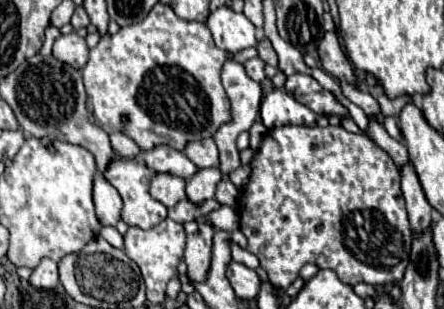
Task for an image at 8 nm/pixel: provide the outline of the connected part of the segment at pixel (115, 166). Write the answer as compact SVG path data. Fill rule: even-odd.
M117 158L105 172L105 178L119 190L123 198L123 222L143 230L153 228L167 218L167 208L153 200L149 194L149 182L153 170L137 160Z

